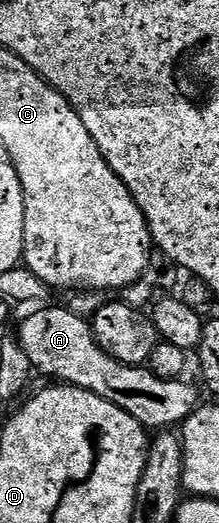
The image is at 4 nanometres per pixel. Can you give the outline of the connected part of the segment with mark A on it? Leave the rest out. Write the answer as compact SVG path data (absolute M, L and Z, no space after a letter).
M46 307L30 315L22 323L22 332L16 337L24 352L28 353L33 370L51 375L51 380L62 385L79 387L112 401L127 411L147 429L174 429L182 425L199 406L198 391L190 383L179 379L156 377L149 366L122 364L113 359L99 345L93 326L66 307Z

